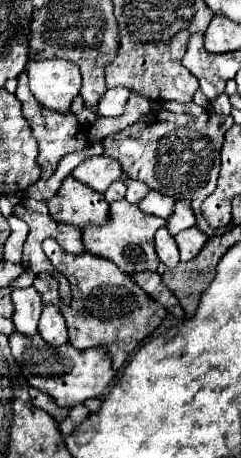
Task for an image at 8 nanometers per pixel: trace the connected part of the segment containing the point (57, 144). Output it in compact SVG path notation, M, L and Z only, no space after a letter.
M22 71L18 75L18 89L16 89L16 97L20 99L22 103L22 113L24 113L24 119L28 121L30 129L32 129L32 135L34 139L38 141L38 165L42 169L42 177L48 179L54 171L56 171L56 165L58 161L66 155L66 153L72 153L72 151L78 151L78 149L84 149L88 147L86 143L86 129L76 121L76 117L72 113L56 113L56 111L50 111L46 109L44 105L40 105L36 101L36 97L32 95L30 87L28 87L28 75L26 71Z

